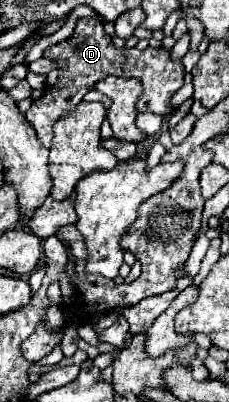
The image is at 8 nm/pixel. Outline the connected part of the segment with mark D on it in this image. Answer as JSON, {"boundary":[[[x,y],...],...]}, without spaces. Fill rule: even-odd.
{"boundary":[[[81,18],[75,26],[75,34],[69,40],[45,50],[45,56],[55,60],[59,68],[47,74],[47,86],[43,90],[43,96],[39,100],[33,100],[29,112],[25,114],[25,118],[31,122],[45,148],[51,148],[53,124],[69,110],[73,110],[83,100],[83,96],[89,90],[93,90],[97,80],[103,80],[107,76],[143,80],[143,94],[141,100],[137,102],[139,112],[153,112],[163,116],[175,112],[175,108],[171,106],[171,96],[183,86],[185,66],[181,60],[171,60],[171,50],[167,48],[149,46],[147,50],[137,50],[137,48],[119,50],[111,44],[111,36],[105,32],[103,24],[97,18]],[[51,100],[53,100],[53,110],[51,110]]]}

